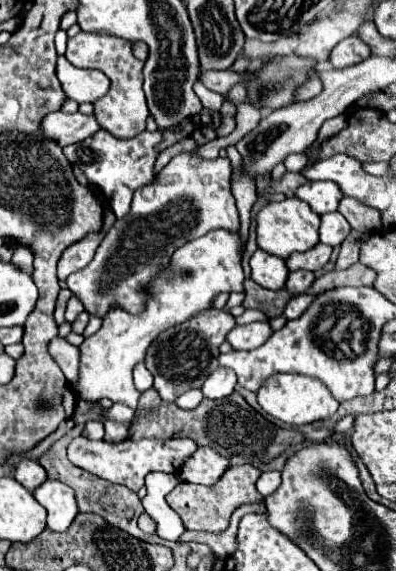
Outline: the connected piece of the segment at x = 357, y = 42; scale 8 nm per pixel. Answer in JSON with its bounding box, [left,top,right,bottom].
[329,35,371,69]

